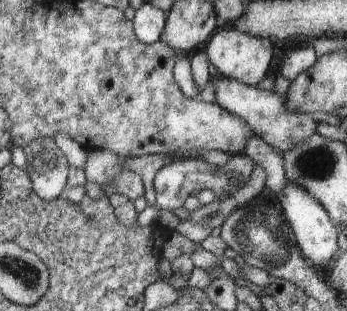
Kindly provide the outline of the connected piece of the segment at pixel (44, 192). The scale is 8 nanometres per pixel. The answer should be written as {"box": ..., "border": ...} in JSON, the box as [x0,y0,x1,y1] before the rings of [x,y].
{"box":[22,138,69,202],"border":[[[38,138],[22,148],[27,157],[24,169],[27,170],[28,177],[31,178],[32,189],[35,194],[45,202],[60,198],[62,189],[66,187],[69,167],[69,161],[63,151],[56,145],[53,138]]]}

